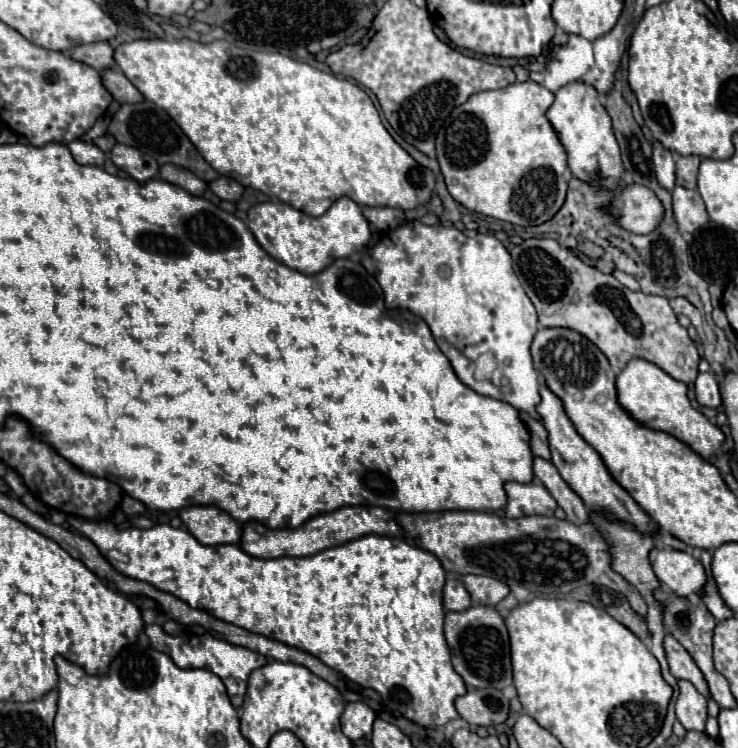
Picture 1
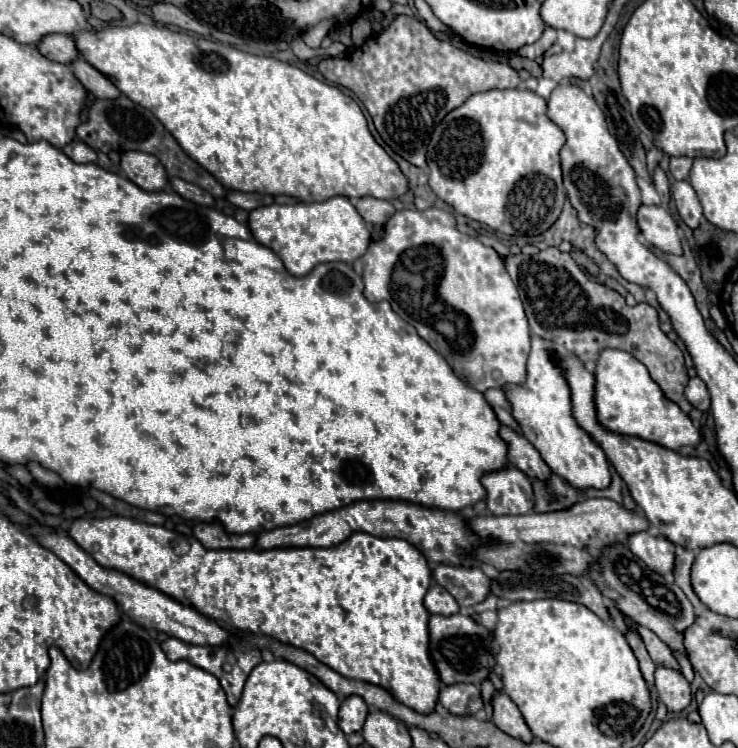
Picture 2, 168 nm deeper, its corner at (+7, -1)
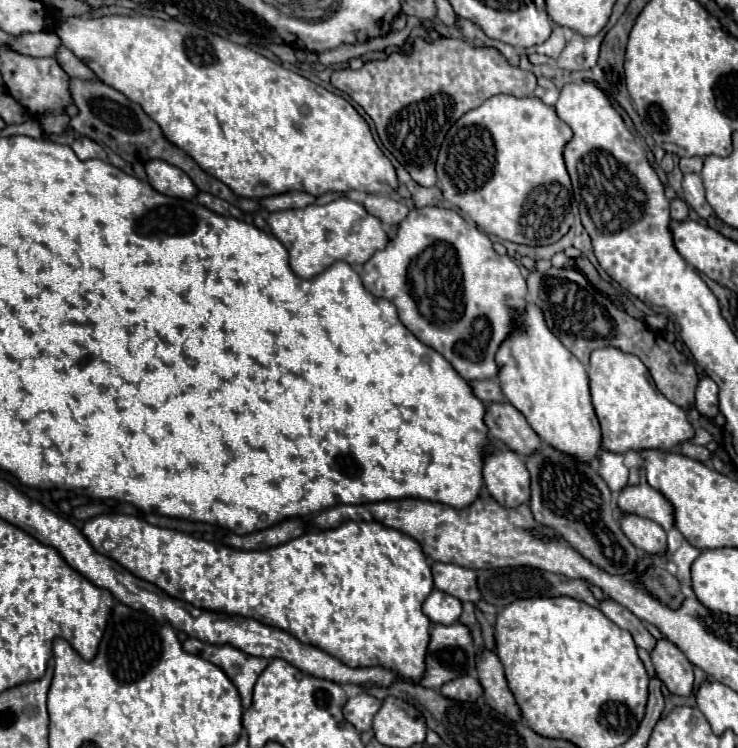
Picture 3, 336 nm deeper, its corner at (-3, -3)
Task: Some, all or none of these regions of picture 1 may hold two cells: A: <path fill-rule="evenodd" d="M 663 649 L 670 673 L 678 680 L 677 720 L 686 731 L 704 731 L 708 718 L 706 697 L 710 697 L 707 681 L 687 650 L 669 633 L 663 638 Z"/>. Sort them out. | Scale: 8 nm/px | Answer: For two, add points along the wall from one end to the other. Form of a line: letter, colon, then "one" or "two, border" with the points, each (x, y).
A: two, border (678, 681), (686, 679), (706, 696)

